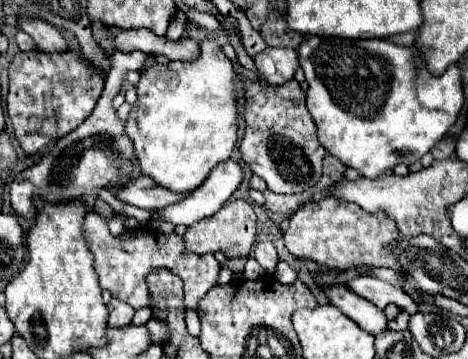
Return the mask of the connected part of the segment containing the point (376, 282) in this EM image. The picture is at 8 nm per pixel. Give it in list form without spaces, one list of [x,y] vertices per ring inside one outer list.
[[[354,277],[348,287],[358,293],[360,297],[372,301],[378,309],[384,309],[386,305],[394,303],[398,305],[402,311],[408,311],[408,313],[418,313],[420,307],[418,303],[400,287],[396,285],[390,285],[390,283],[384,283],[380,279],[374,279],[374,277]]]

